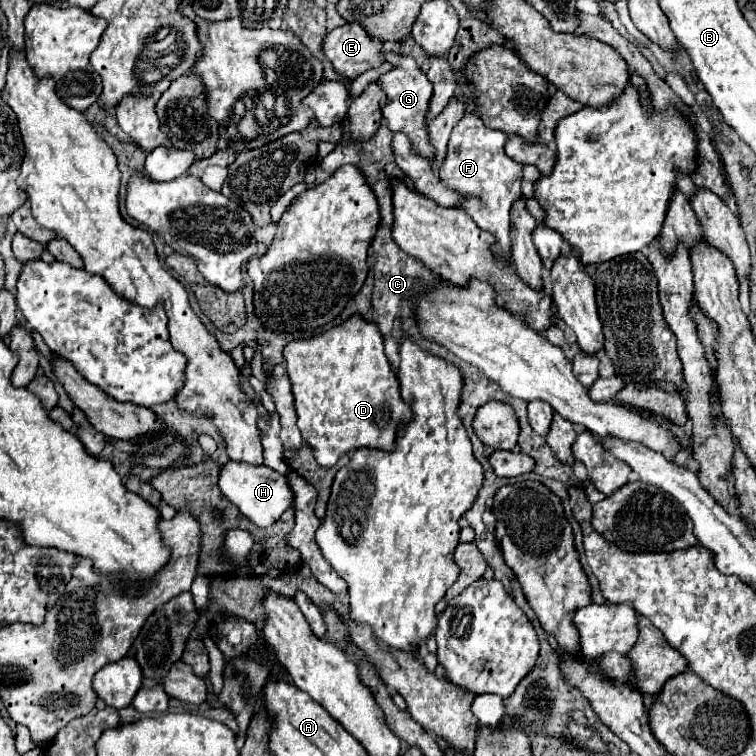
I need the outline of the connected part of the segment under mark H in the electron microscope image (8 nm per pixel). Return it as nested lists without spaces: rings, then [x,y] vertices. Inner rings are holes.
[[[229,461],[221,469],[219,489],[257,527],[273,525],[283,515],[283,511],[287,511],[293,505],[293,499],[295,499],[287,477],[279,475],[277,471],[273,471],[269,467],[251,467],[249,463],[235,463],[235,461]]]

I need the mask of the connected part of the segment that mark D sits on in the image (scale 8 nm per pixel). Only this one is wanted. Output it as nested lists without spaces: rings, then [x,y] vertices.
[[[353,315],[323,335],[293,339],[287,343],[283,357],[287,375],[293,383],[297,427],[301,429],[303,439],[311,445],[319,465],[333,467],[341,455],[353,453],[359,447],[379,447],[385,451],[391,451],[395,447],[397,425],[403,419],[411,417],[411,405],[405,403],[399,395],[399,381],[389,365],[389,359],[383,353],[383,337],[375,323]]]

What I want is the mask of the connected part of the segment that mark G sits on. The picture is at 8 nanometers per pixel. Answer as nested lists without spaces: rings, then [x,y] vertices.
[[[385,53],[385,59],[389,63],[393,63],[395,69],[385,73],[379,79],[379,85],[387,93],[387,105],[383,105],[383,119],[387,121],[387,127],[391,131],[405,133],[411,139],[411,143],[413,143],[413,147],[419,155],[433,161],[435,159],[435,147],[431,145],[431,139],[429,139],[429,133],[427,133],[427,111],[429,111],[429,101],[431,101],[431,95],[433,95],[433,85],[427,79],[425,71],[415,63],[413,57]]]

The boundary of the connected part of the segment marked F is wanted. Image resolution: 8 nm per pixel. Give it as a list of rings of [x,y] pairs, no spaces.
[[[475,109],[463,115],[463,119],[455,125],[449,145],[447,145],[447,157],[443,159],[439,167],[439,177],[455,187],[457,191],[463,191],[467,195],[467,203],[463,203],[463,211],[467,211],[473,221],[485,229],[491,231],[497,239],[497,245],[493,251],[501,259],[511,259],[511,241],[509,241],[509,211],[515,199],[519,199],[521,193],[521,179],[523,179],[523,165],[515,163],[505,153],[507,135],[501,131],[485,127],[483,119],[477,115]]]

